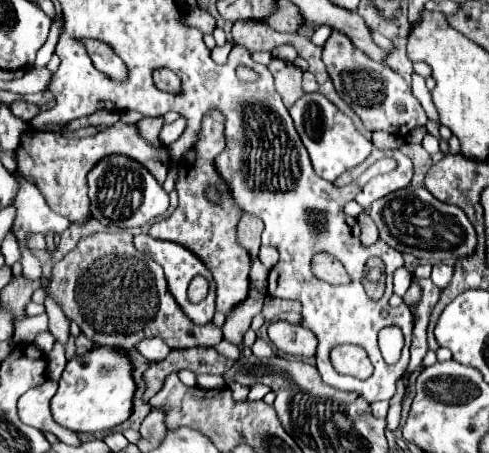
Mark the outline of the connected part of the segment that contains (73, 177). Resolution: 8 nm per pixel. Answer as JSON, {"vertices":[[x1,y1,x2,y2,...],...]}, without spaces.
{"vertices":[[121,121,105,131,99,131,93,137,85,137,77,141,67,139,61,133,41,131,41,135,33,135,33,139,25,139,25,143,19,143,17,161,21,173,37,179,37,185,47,199,47,205,55,213,67,217,73,223,83,223,89,217,87,173,93,167,93,163,97,163,97,159,103,159,105,155,111,153,123,153,137,159,139,163,145,163,145,167,149,167,149,171,159,183,163,183,167,177,169,167,163,163,161,151,141,137,137,125,127,125]]}

